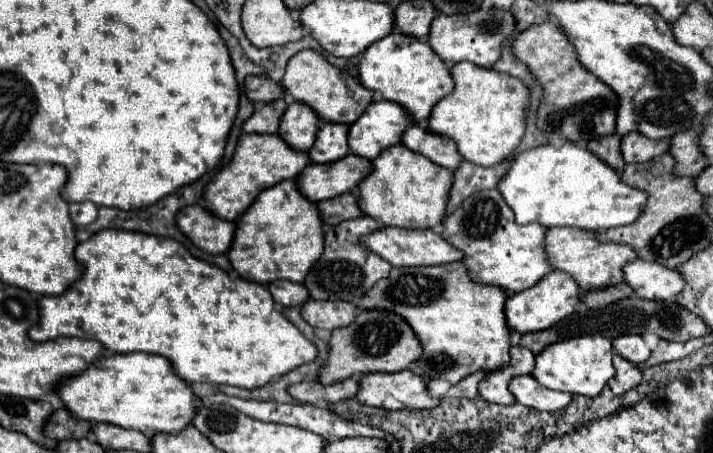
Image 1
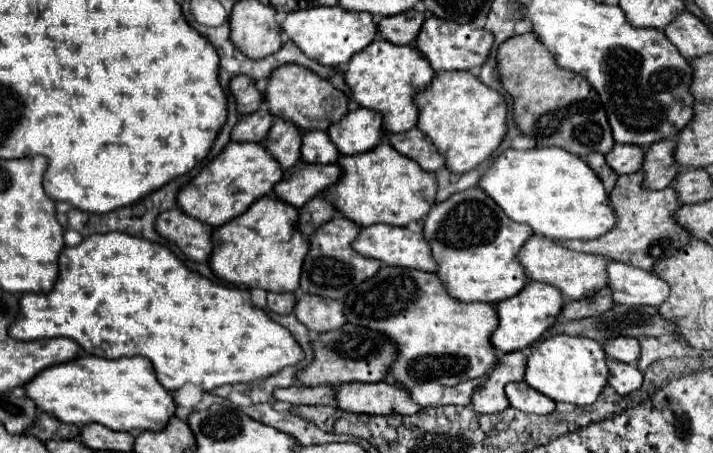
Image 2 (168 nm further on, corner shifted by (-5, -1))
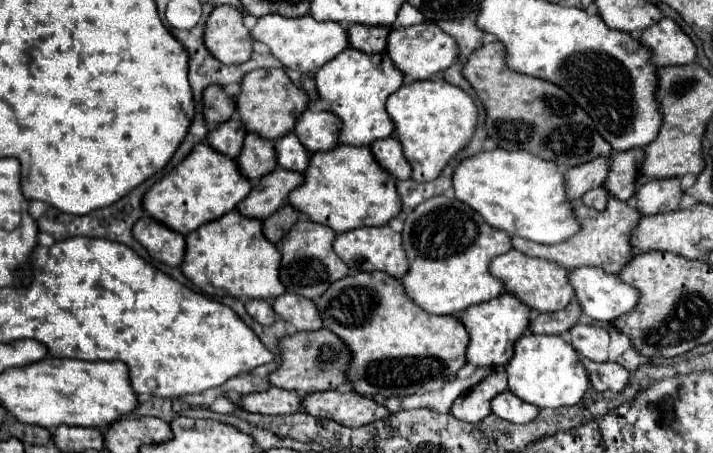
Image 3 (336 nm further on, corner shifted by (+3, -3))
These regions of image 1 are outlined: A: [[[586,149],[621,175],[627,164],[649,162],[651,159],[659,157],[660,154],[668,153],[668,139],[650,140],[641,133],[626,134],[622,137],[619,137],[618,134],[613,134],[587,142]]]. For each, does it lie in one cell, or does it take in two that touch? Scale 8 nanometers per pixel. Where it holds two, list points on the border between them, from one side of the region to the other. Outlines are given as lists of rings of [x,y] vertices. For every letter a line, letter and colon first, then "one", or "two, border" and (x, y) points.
A: two, border (621, 137), (619, 155), (625, 164)

